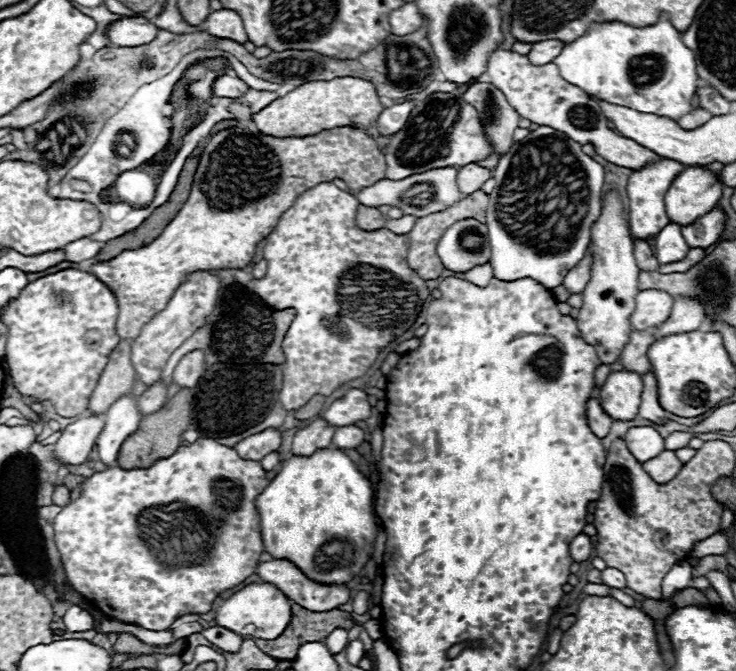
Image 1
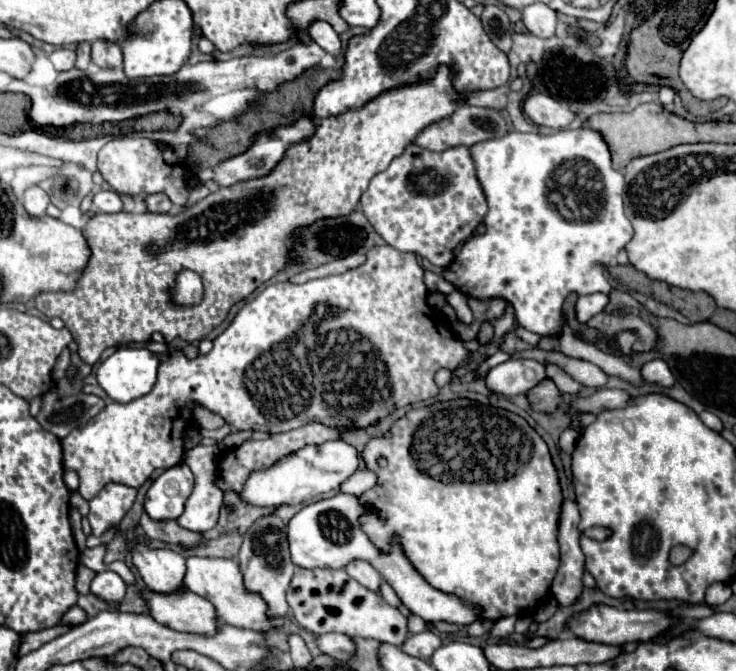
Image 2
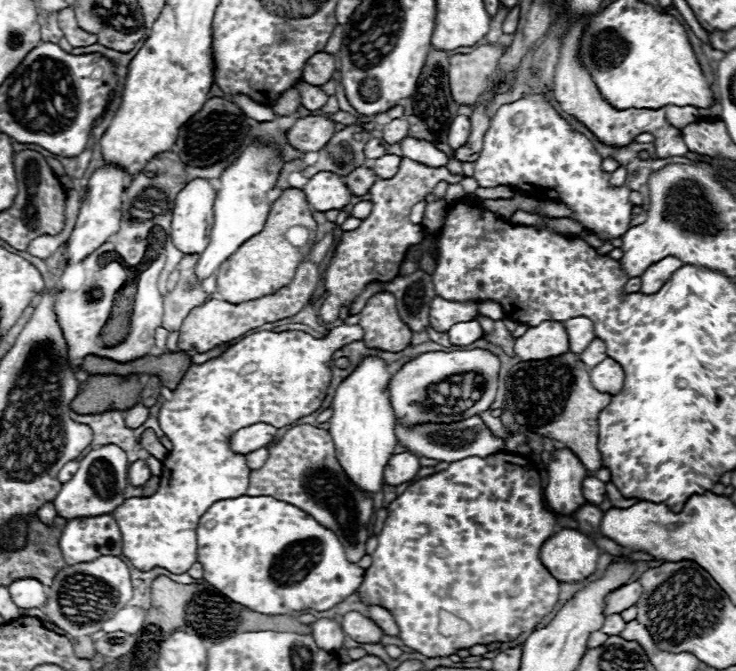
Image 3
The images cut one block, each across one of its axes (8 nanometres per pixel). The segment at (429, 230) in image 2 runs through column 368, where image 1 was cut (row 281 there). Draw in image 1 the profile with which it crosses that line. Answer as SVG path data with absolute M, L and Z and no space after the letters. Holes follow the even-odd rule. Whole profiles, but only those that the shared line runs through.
M206 270L192 272L188 276L188 280L176 288L176 292L170 298L170 302L166 304L166 308L160 310L150 322L146 322L142 326L140 334L132 340L132 364L134 364L136 376L144 384L152 386L154 382L158 382L170 354L184 340L188 340L200 326L206 324L208 316L212 314L212 310L216 306L218 290L220 290L220 278L214 272L206 272Z

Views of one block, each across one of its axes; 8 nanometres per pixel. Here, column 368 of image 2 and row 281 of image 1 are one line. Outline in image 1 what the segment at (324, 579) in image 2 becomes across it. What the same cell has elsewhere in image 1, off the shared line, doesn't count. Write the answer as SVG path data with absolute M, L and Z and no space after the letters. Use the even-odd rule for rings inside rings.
M616 192L606 196L602 206L602 216L596 220L592 228L592 242L590 252L594 252L594 272L590 284L584 288L584 304L576 316L578 330L582 338L596 348L598 358L602 364L612 364L618 360L626 340L630 338L630 314L636 308L636 294L638 294L638 264L634 260L634 240L630 236L626 218L622 214L622 202L618 200Z

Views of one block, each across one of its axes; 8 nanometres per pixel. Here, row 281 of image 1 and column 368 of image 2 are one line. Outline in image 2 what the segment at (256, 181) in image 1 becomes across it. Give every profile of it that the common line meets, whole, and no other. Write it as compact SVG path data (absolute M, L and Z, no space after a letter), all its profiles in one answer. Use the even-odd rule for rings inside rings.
M440 66L428 82L400 86L400 90L386 90L372 98L372 102L366 102L360 110L348 110L348 114L338 114L336 118L314 118L316 134L312 134L308 142L288 146L284 158L270 170L270 174L220 188L174 216L152 212L96 214L84 228L92 256L76 290L38 294L36 308L48 318L62 318L78 342L78 354L86 364L96 364L106 348L122 342L144 342L150 340L154 332L160 332L166 342L172 342L176 336L189 343L206 338L208 332L228 318L230 308L238 300L248 298L260 284L268 282L290 262L300 262L300 254L296 252L300 238L294 240L296 230L310 226L320 218L352 214L372 176L384 172L392 158L404 154L408 144L412 144L426 126L450 118L454 110L464 104L452 98L452 78L452 70ZM182 270L192 270L202 278L204 294L199 304L182 306L174 302L172 290L176 286L176 274Z

